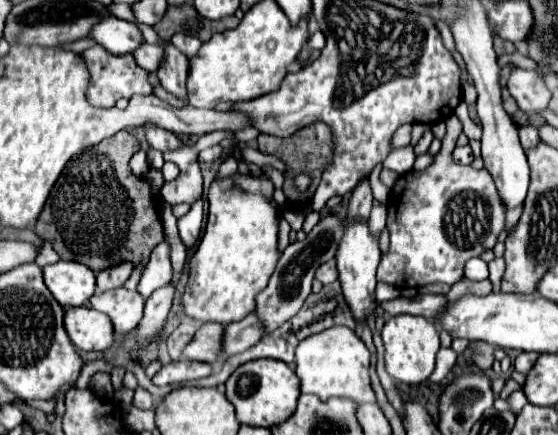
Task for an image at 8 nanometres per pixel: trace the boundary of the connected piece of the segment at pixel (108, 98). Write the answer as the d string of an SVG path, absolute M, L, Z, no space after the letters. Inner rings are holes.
M96 44L88 50L84 50L80 56L84 58L88 72L90 72L90 84L88 84L86 98L96 108L112 108L120 98L130 98L132 94L150 94L152 92L152 88L146 80L148 72L142 70L140 66L136 66L132 54L114 56Z

